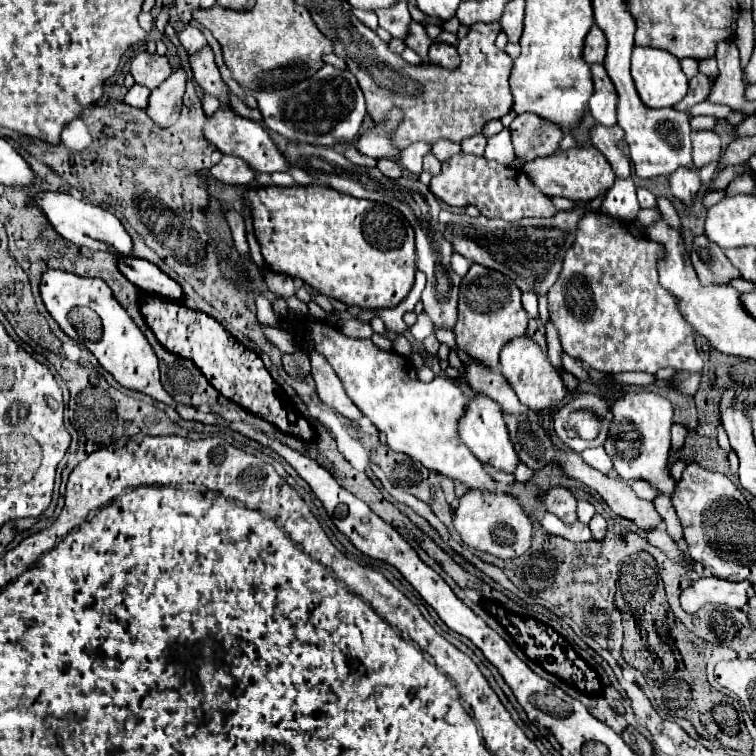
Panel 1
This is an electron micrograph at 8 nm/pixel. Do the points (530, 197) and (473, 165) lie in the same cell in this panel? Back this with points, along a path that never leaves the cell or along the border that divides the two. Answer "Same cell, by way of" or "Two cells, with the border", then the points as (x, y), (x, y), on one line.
Same cell, by way of (492, 187), (492, 172)

